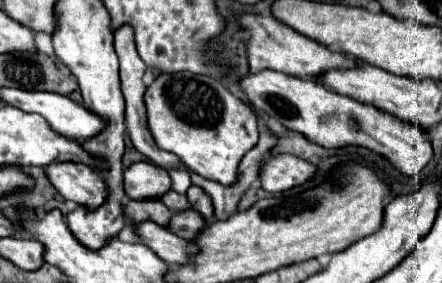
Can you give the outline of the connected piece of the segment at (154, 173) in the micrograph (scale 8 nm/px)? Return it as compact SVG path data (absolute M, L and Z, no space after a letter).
M137 162L125 170L123 190L131 200L159 200L171 190L171 178L165 168L149 162Z

